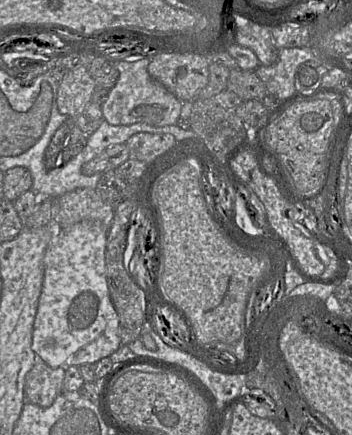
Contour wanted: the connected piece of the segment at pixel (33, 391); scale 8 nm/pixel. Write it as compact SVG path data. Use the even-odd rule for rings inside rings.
M38 359L25 379L26 401L49 407L64 390L65 367L52 368Z

